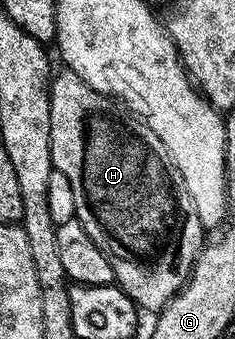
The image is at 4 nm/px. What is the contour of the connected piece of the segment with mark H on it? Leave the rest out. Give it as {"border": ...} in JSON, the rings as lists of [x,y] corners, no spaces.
{"border":[[[68,68],[61,69],[59,75],[56,73],[49,82],[49,93],[51,95],[51,159],[55,169],[61,172],[61,176],[69,176],[69,185],[73,188],[73,204],[75,205],[75,218],[89,232],[93,244],[101,248],[101,252],[107,255],[109,264],[115,273],[115,282],[120,290],[126,292],[140,311],[158,312],[182,290],[187,279],[191,277],[191,268],[199,258],[199,252],[205,245],[205,229],[198,219],[197,211],[190,199],[189,192],[182,182],[182,176],[178,174],[174,167],[173,160],[170,159],[169,152],[164,144],[157,138],[156,132],[149,128],[146,123],[124,108],[113,97],[107,97],[100,91],[94,91],[89,84],[85,83],[73,71]]]}

